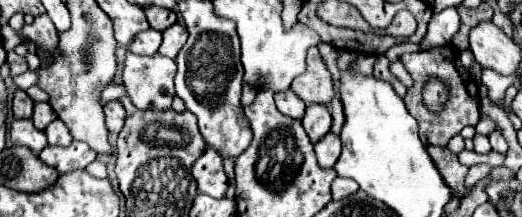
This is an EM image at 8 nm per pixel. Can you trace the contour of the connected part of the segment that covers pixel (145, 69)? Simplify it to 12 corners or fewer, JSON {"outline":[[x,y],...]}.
{"outline":[[126,53],[122,79],[138,109],[170,109],[176,63]]}

